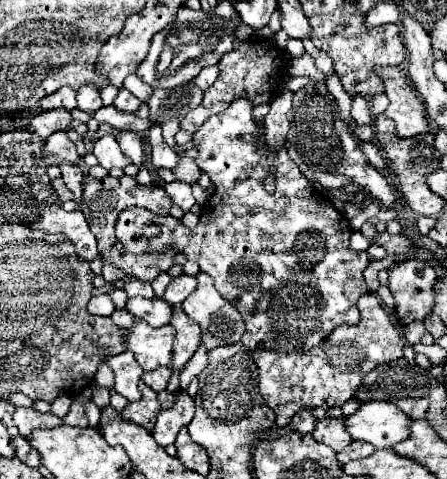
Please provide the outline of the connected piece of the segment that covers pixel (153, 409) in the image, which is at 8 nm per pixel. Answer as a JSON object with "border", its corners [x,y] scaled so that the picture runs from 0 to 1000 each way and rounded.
{"border":[[[320,793],[311,797],[311,814],[315,814],[315,835],[306,839],[289,839],[275,856],[271,856],[271,873],[302,881],[329,898],[342,898],[347,889],[347,873],[360,860],[360,843],[351,835],[351,818],[329,814],[329,802],[320,802]]]}

